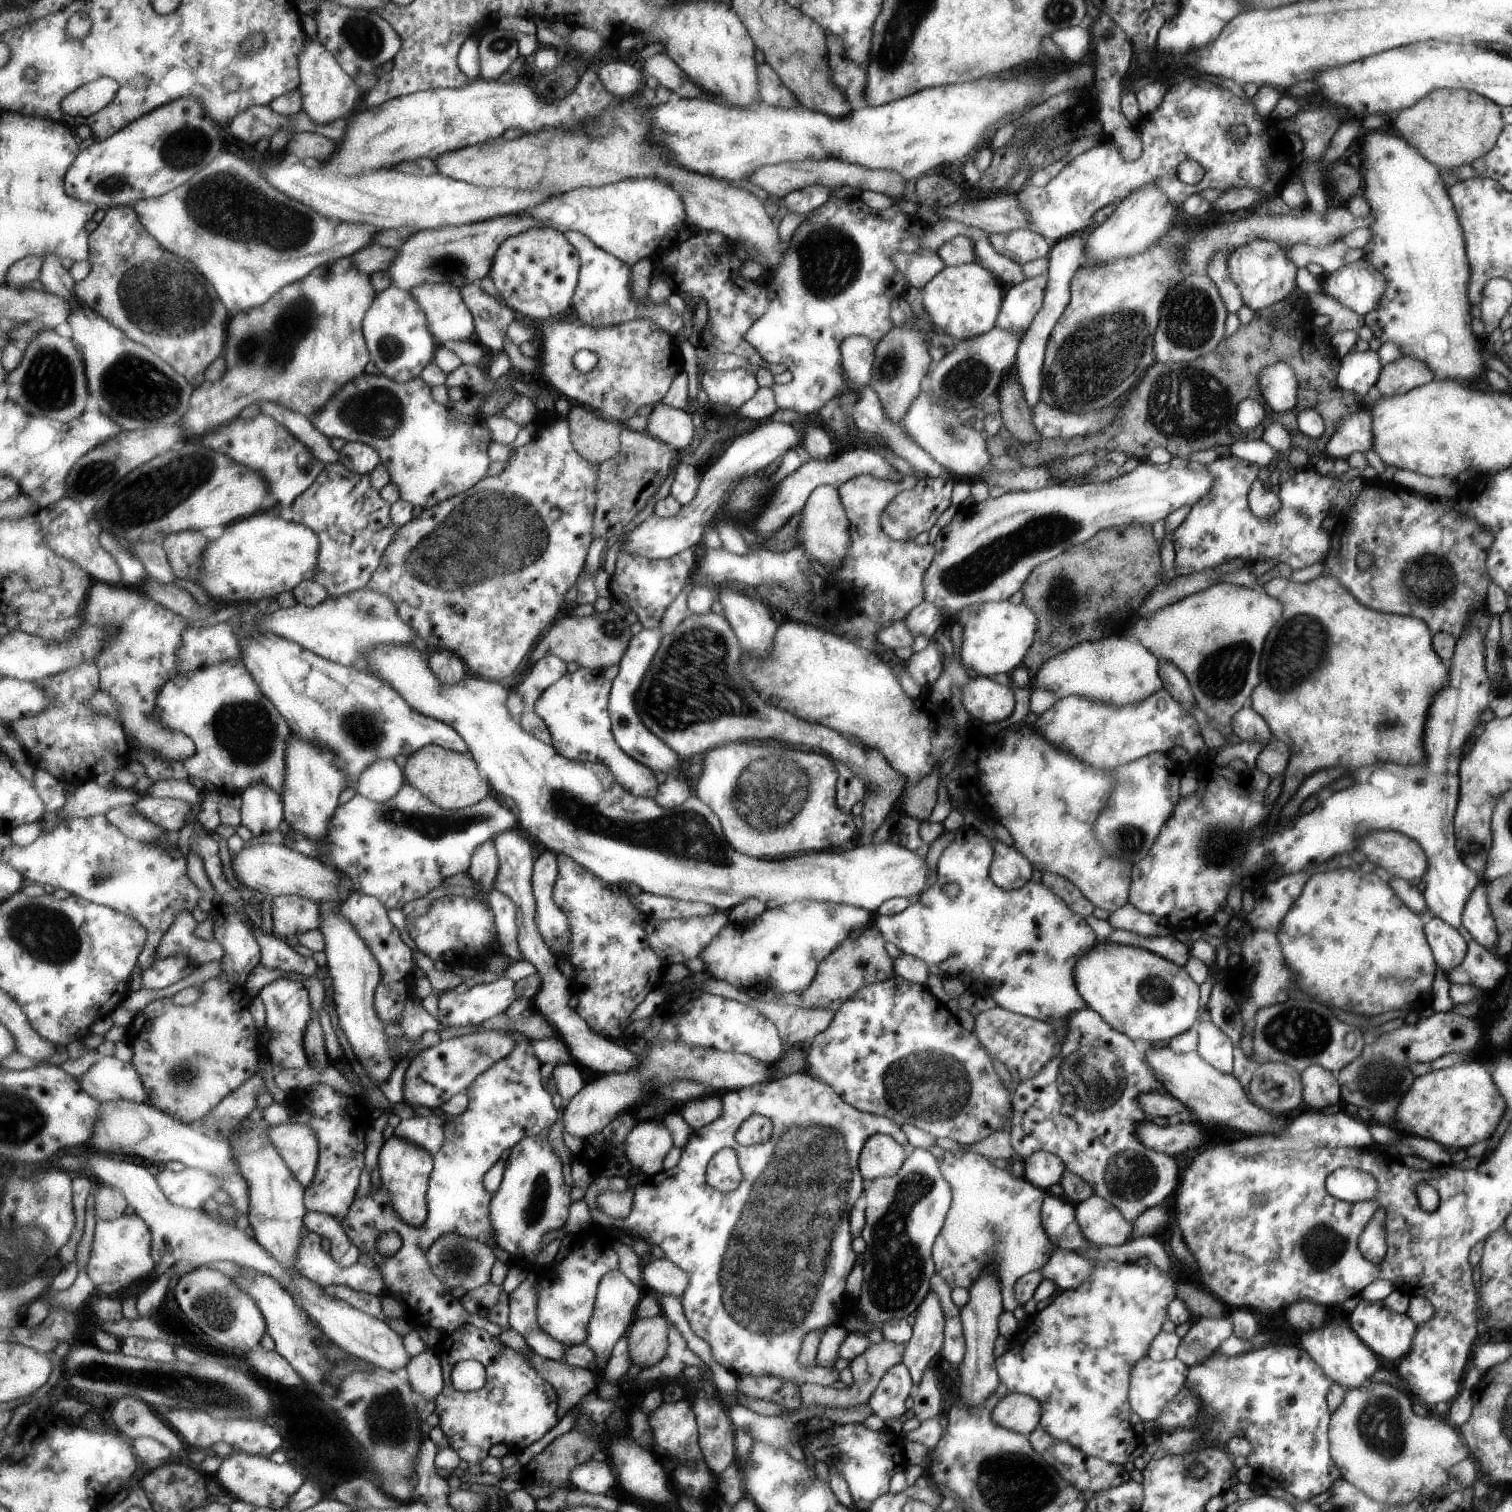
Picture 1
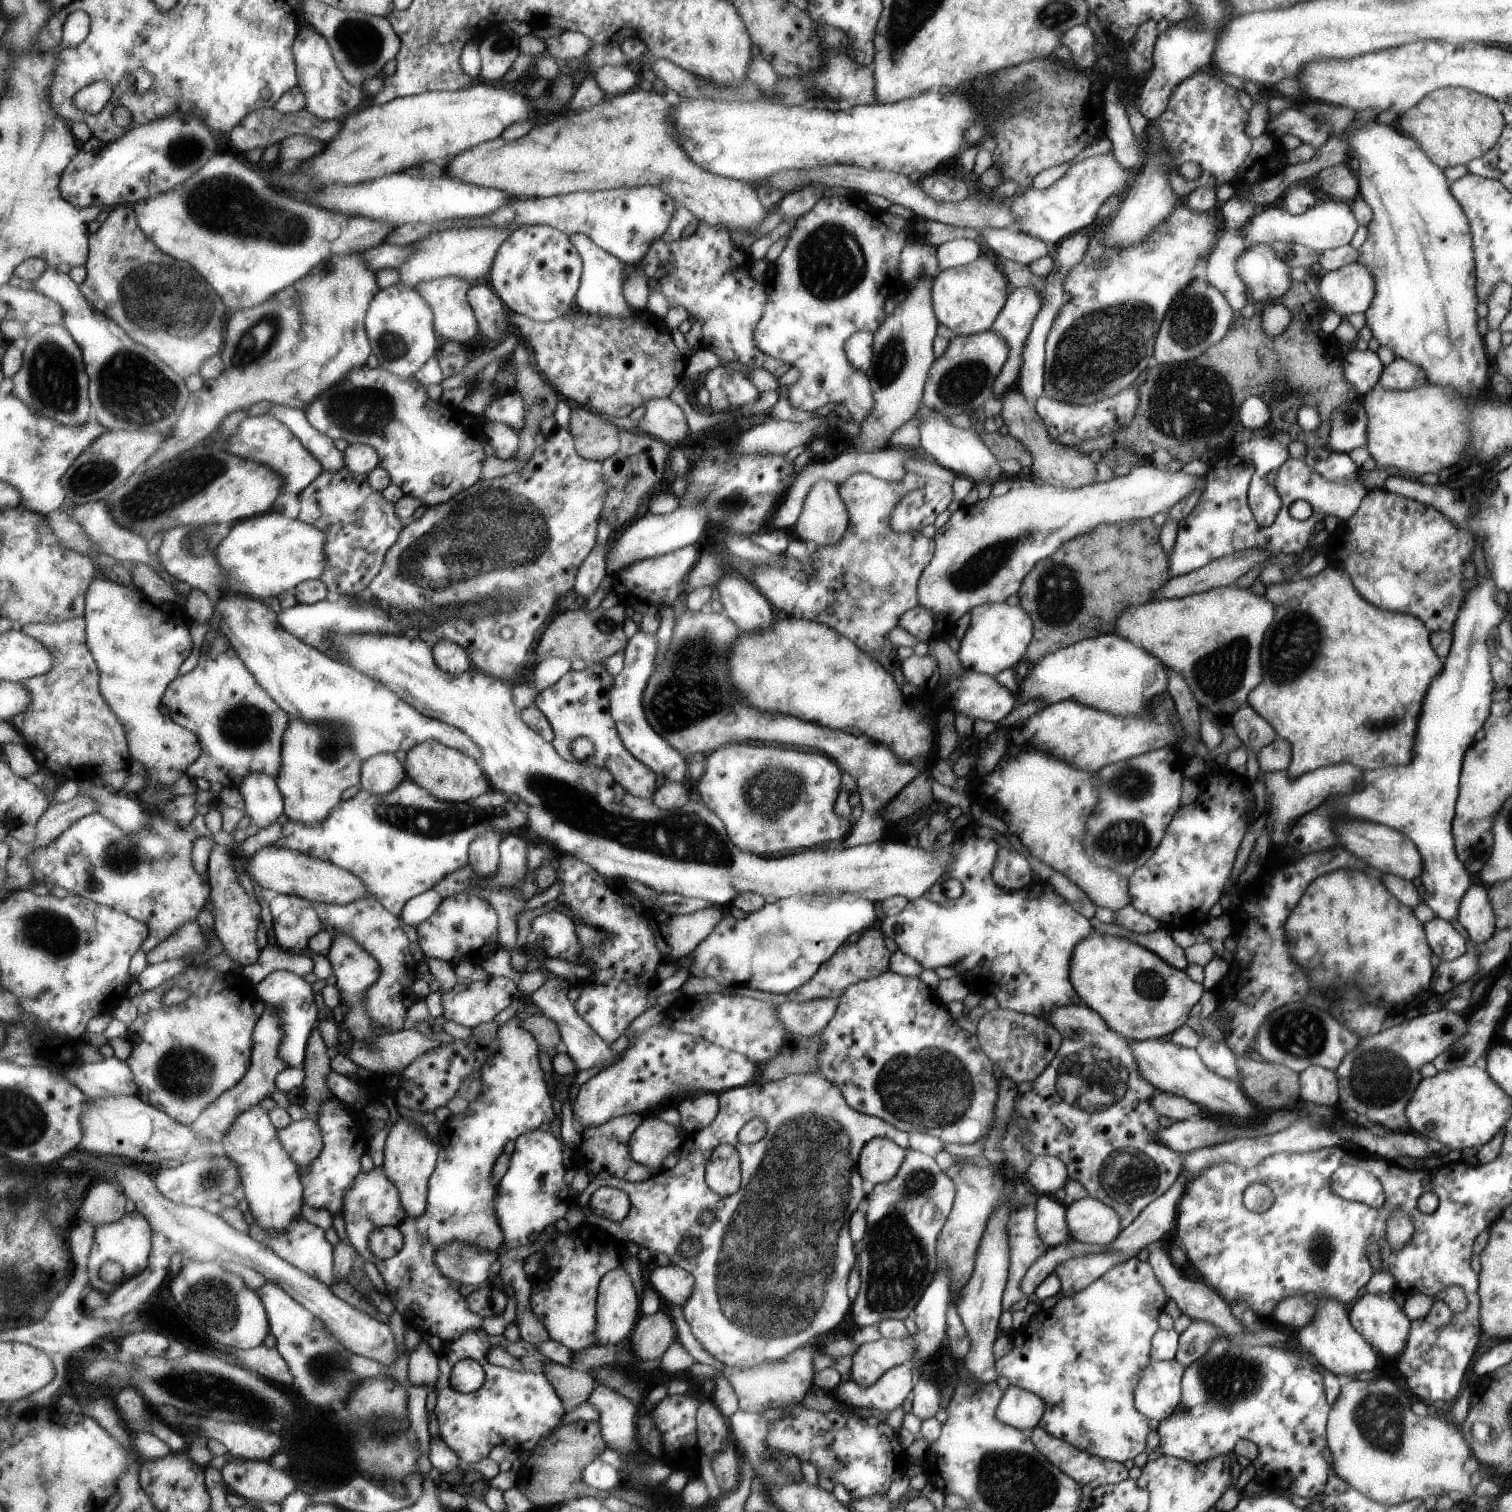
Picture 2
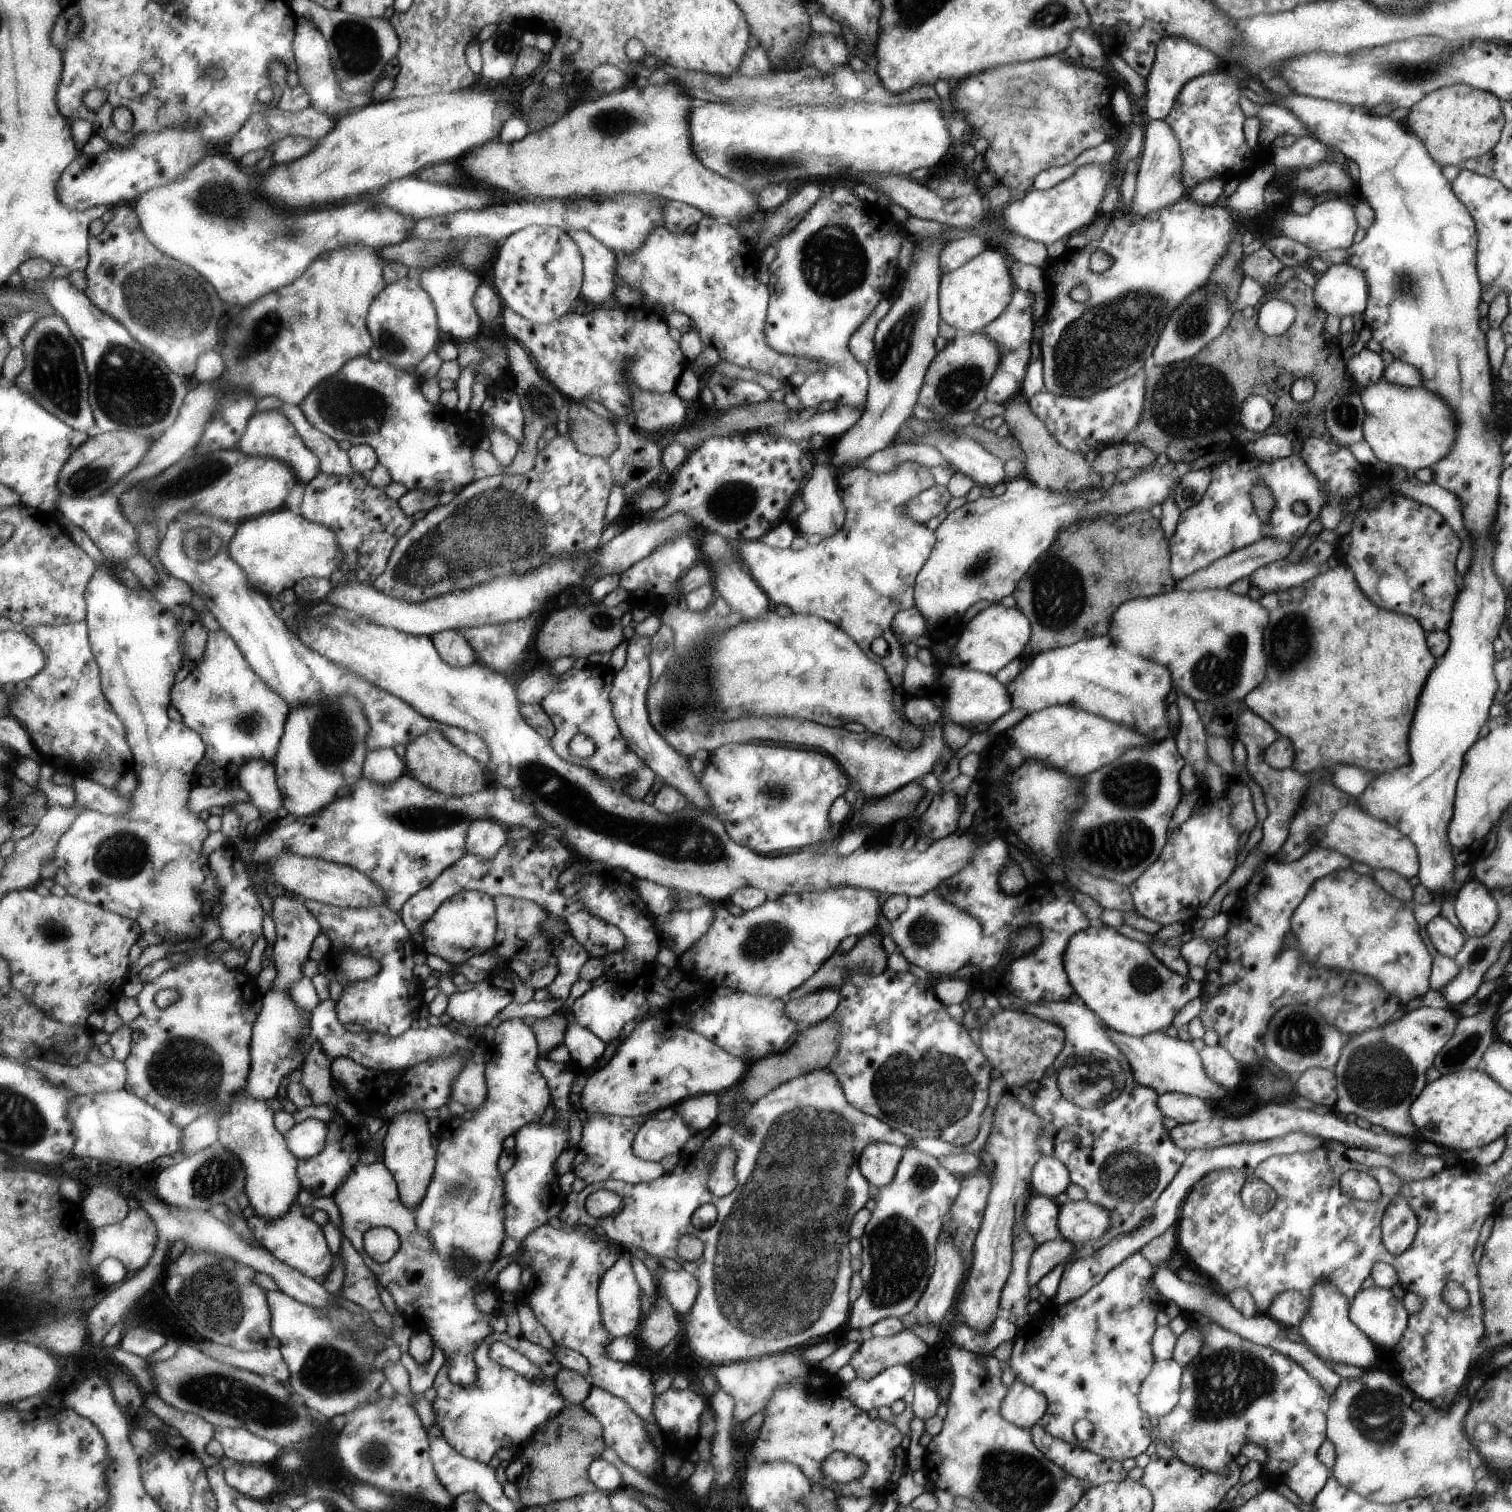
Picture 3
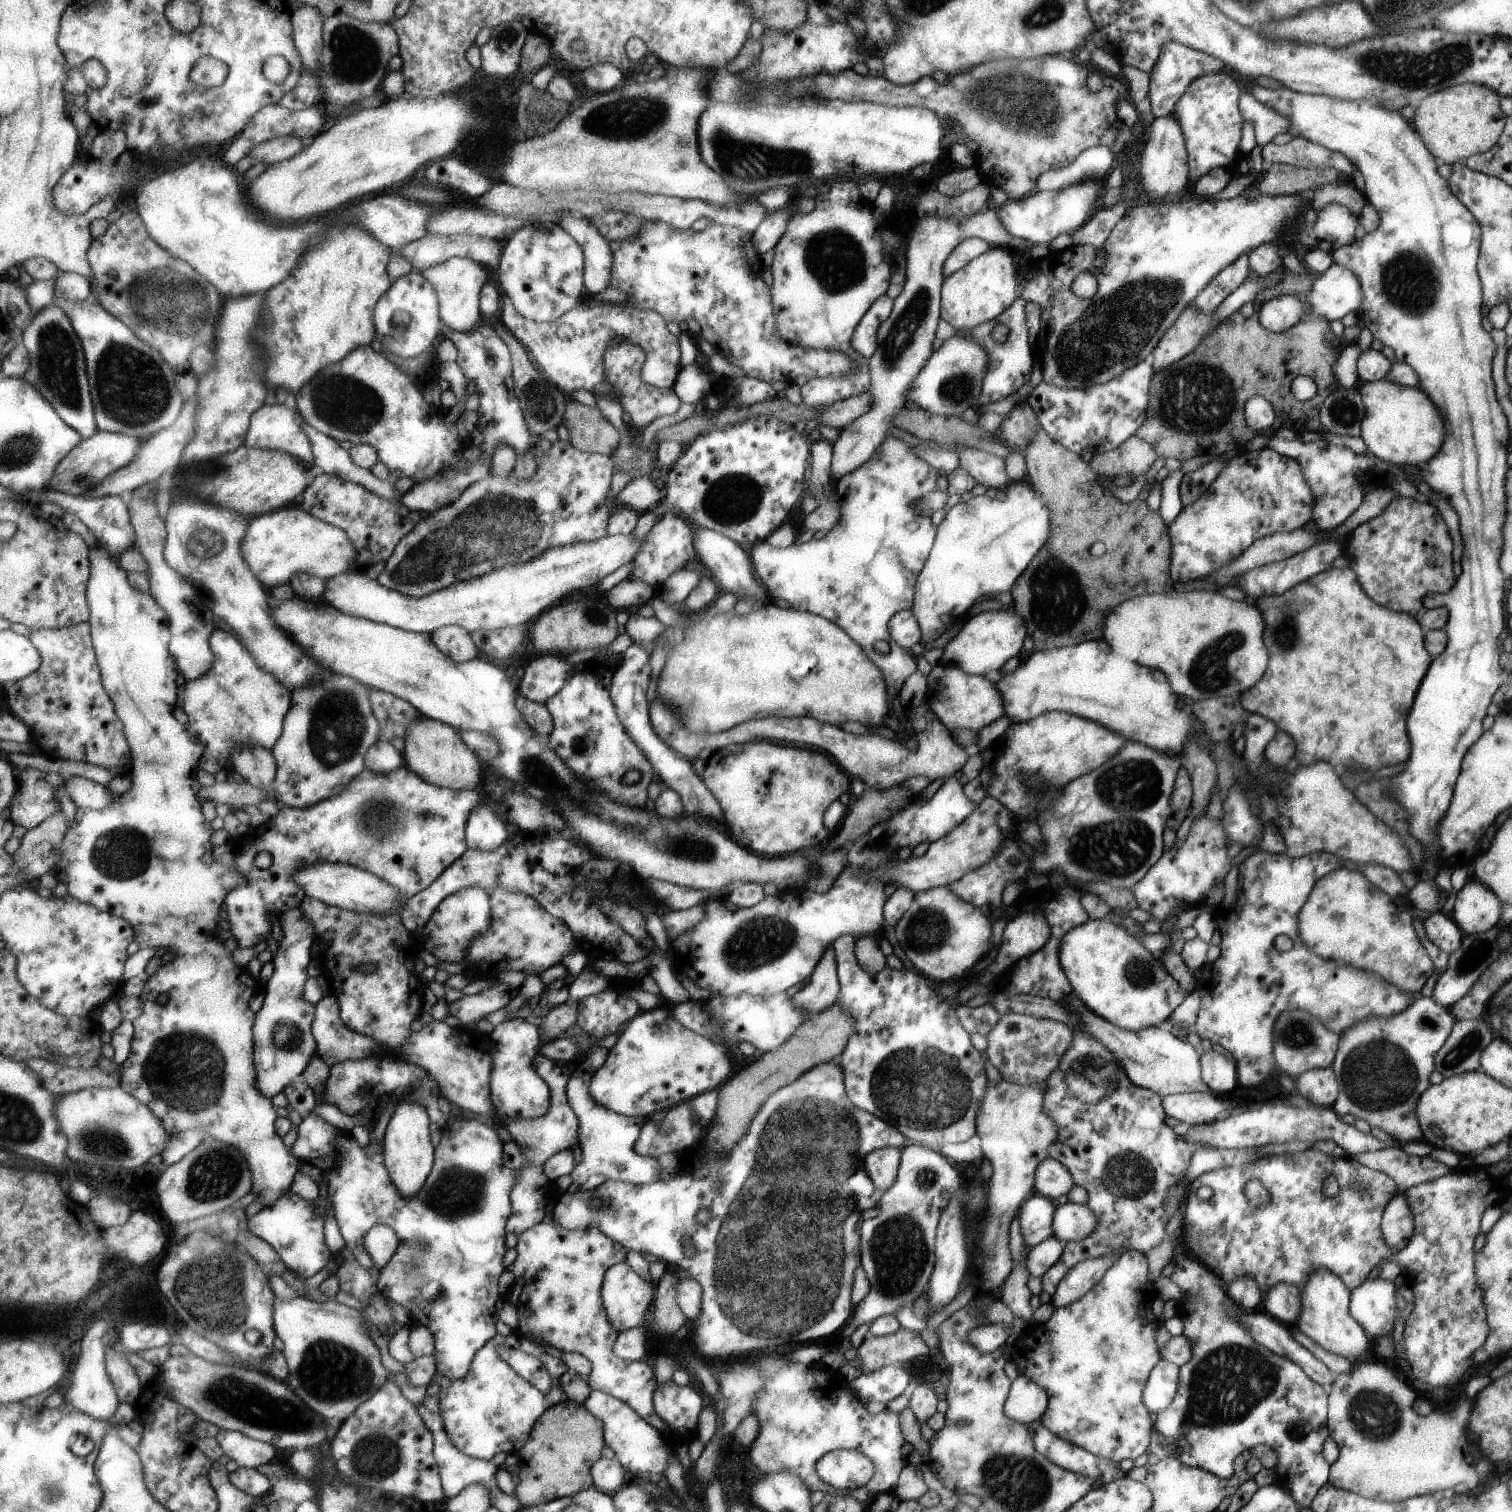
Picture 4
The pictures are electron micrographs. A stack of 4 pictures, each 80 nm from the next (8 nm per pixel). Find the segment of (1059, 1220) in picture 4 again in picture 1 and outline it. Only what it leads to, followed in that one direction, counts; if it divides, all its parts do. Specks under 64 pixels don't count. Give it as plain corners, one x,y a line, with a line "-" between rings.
1093,1194
1074,1205
1074,1217
1084,1238
1089,1243
1099,1246
1114,1247
1125,1243
1132,1229
1132,1222
1124,1219
1122,1214
1111,1203

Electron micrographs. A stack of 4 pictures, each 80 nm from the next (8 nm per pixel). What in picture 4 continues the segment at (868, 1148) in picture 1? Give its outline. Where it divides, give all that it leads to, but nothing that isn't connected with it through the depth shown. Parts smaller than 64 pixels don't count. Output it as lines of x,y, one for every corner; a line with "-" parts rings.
897,1147
875,1149
864,1156
867,1176
875,1183
878,1193
894,1184
900,1160
901,1154

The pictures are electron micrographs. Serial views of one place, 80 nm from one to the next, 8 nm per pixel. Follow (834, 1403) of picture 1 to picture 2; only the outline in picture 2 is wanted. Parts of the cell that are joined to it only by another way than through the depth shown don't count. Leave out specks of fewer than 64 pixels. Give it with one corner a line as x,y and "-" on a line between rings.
905,1335
898,1339
884,1339
862,1343
852,1352
850,1376
857,1385
873,1385
886,1370
895,1365
909,1364
914,1352
914,1339

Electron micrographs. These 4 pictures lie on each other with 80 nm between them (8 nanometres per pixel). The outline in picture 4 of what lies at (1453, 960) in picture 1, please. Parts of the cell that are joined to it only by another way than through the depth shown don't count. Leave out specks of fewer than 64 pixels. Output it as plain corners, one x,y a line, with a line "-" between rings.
1437,911
1429,913
1422,920
1424,928
1423,935
1426,936
1439,950
1447,954
1453,953
1460,945
1461,932
1459,928
1451,922
1451,918
1447,918
1445,913

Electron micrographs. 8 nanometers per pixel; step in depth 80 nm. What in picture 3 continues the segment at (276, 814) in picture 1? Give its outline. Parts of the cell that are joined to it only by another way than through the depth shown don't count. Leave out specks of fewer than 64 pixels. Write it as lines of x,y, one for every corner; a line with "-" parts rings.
251,759
241,768
238,785
245,787
251,796
249,802
259,812
275,812
284,806
284,797
278,785
274,763
265,759

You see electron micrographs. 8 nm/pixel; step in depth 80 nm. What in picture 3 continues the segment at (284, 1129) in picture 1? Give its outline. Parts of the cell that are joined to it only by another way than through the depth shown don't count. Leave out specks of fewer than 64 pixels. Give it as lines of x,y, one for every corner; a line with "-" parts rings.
308,1118
297,1123
287,1134
287,1148
298,1159
309,1159
321,1153
325,1148
325,1140
330,1128
326,1122
315,1118

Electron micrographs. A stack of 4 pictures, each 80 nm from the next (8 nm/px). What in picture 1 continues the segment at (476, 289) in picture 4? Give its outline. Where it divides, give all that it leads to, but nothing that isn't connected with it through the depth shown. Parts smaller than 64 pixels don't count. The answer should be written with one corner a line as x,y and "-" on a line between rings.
425,282
414,287
411,292
426,310
430,331
438,345
443,346
449,341
470,341
471,336
476,334
476,320
470,306
467,306
462,287
455,286
452,282

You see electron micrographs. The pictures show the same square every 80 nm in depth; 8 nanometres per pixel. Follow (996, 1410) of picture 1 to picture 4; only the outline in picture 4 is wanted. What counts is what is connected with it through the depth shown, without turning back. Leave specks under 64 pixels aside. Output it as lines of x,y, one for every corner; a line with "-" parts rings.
1021,1374
1010,1382
1010,1390
1003,1405
1007,1418
1028,1425
1038,1421
1046,1410
1049,1396
1043,1387

